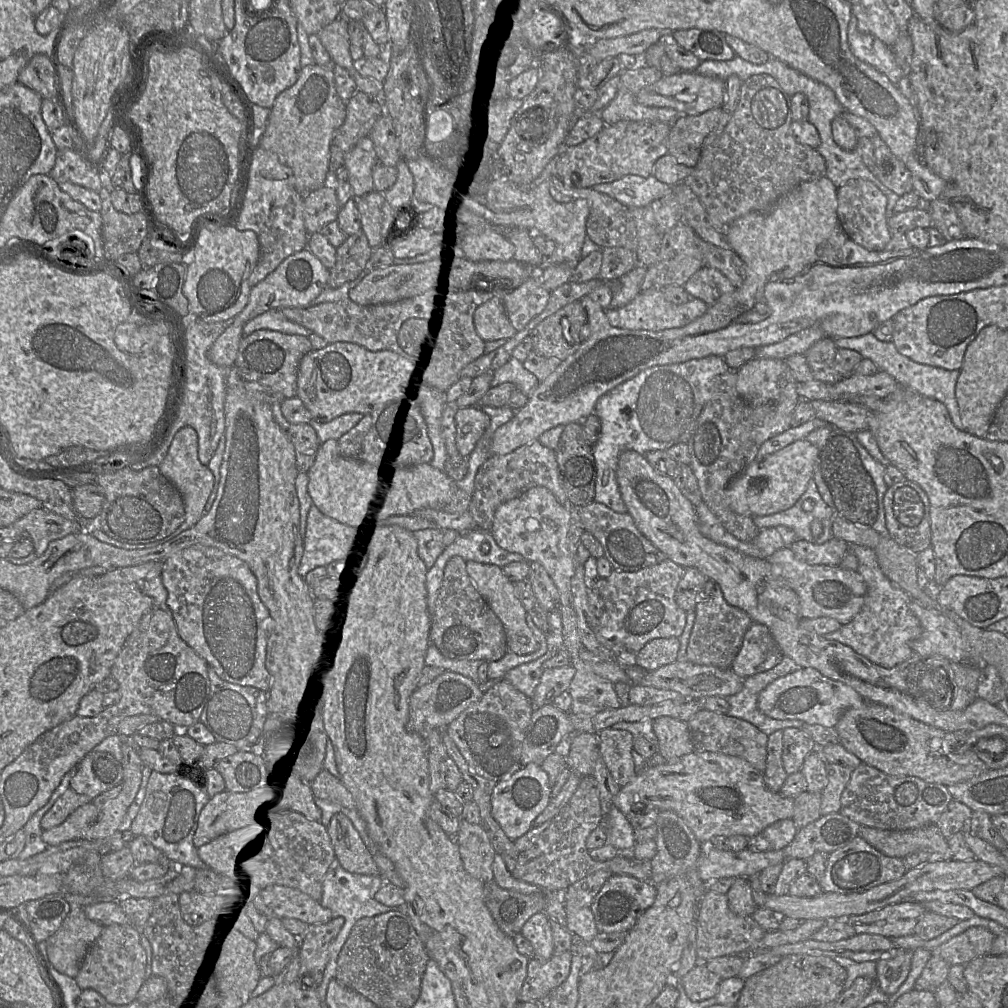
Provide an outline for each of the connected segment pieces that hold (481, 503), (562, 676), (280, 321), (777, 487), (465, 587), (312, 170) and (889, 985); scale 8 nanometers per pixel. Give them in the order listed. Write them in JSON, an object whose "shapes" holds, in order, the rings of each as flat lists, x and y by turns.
{"shapes":[[[539,440,506,455,490,456,476,474,469,505,469,511,477,528,491,532,497,508,537,486,547,488,561,504,568,505,568,497,561,483,556,452,542,445]],[[570,664,545,669,535,688,534,695,530,699,534,710,546,704,553,704,555,697,568,691,575,672,575,668]],[[271,309,248,321,243,327,243,337,254,331,267,329,290,335,308,336,313,333,304,326,288,320,281,309]],[[808,440,795,441,783,449,766,456,762,460,754,460,729,485,726,491,727,504,732,511,740,515,768,516,793,507,806,491,813,479,820,451]],[[453,556,445,566,429,639,430,645,434,645,443,656,456,660,490,662,509,652,504,625,476,589,466,571,466,562,460,556]],[[317,64,303,67,294,85,275,99,268,123,259,139,259,146,277,155,279,162,289,167,294,175,294,188,302,196,331,183,329,171,330,144,335,132,346,118,346,103,338,96,334,82,334,65]],[[892,948,876,961,877,983,887,995,895,994,906,980,912,965,913,950]]]}

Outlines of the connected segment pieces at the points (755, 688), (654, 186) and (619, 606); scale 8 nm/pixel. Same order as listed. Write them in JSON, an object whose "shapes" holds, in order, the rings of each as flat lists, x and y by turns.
{"shapes":[[[783,656,775,667,746,677,743,688,738,693,726,697,730,705,727,714,751,722,767,735,788,727,801,729,804,721,775,719,764,714,758,707,759,694,768,684,800,668,801,666,789,656]],[[626,175,611,183,594,185,592,189,607,194,627,208,639,208,650,206,669,195,672,186,660,182,653,175]],[[667,558,636,572,614,569,608,578,602,578,598,591,605,609,599,618,597,638,614,653,620,663,625,666,637,665,637,654,647,642,656,638,681,636,687,612,677,605,675,593,684,571,684,567]]]}

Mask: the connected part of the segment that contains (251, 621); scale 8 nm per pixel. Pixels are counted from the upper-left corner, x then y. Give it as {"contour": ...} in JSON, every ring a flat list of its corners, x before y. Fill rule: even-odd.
{"contour":[[194,545,164,560,161,580,168,593,166,603,180,638,204,659,221,679,268,691,271,684,271,675,266,667,266,623,269,610,258,595,257,579,249,566,236,556,217,548]]}

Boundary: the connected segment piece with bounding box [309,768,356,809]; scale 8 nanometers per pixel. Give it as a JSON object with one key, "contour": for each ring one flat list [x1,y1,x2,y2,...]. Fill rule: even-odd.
{"contour":[[319,769,309,784,309,790,314,799,329,800,344,808,356,809,352,794,338,777,324,769]]}

